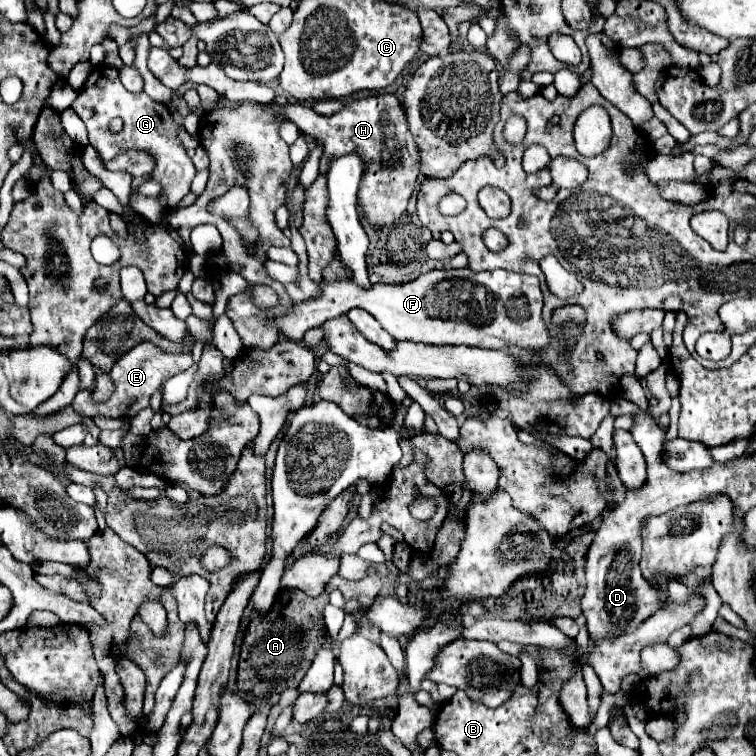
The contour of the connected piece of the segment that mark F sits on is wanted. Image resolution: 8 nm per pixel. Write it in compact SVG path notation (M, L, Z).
M469 268L431 270L423 274L421 278L407 282L407 284L375 284L371 290L361 290L353 286L353 282L349 280L337 280L333 284L321 282L321 288L323 288L323 294L319 298L293 306L287 314L279 316L277 324L281 328L281 336L301 342L303 334L309 328L321 326L323 322L331 318L347 314L351 308L363 308L369 314L373 314L395 340L411 340L411 342L423 342L423 344L435 344L435 346L465 344L465 346L477 346L477 348L489 348L489 350L521 348L529 352L543 350L551 342L549 330L541 318L539 280L527 274L517 274L517 272L507 272L507 270L487 270L483 276L481 272L473 272Z

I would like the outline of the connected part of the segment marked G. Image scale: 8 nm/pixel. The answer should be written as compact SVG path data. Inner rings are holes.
M91 70L89 78L77 90L77 98L71 104L71 108L85 122L91 146L97 140L99 150L101 146L109 144L117 148L143 148L155 156L157 166L153 170L153 180L163 184L163 194L159 196L159 200L165 206L165 210L173 208L191 190L195 166L179 140L179 124L173 120L169 106L151 100L147 94L131 94L129 90L125 90L117 70ZM115 116L119 116L125 122L123 130L117 134L109 130L109 120L113 120ZM93 132L105 136L91 136Z

